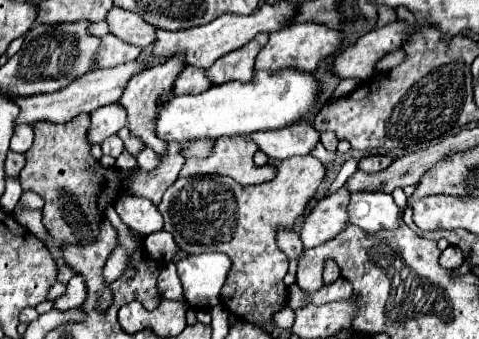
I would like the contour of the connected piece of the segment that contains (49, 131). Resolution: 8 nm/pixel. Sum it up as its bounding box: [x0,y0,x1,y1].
[21,113,185,281]

